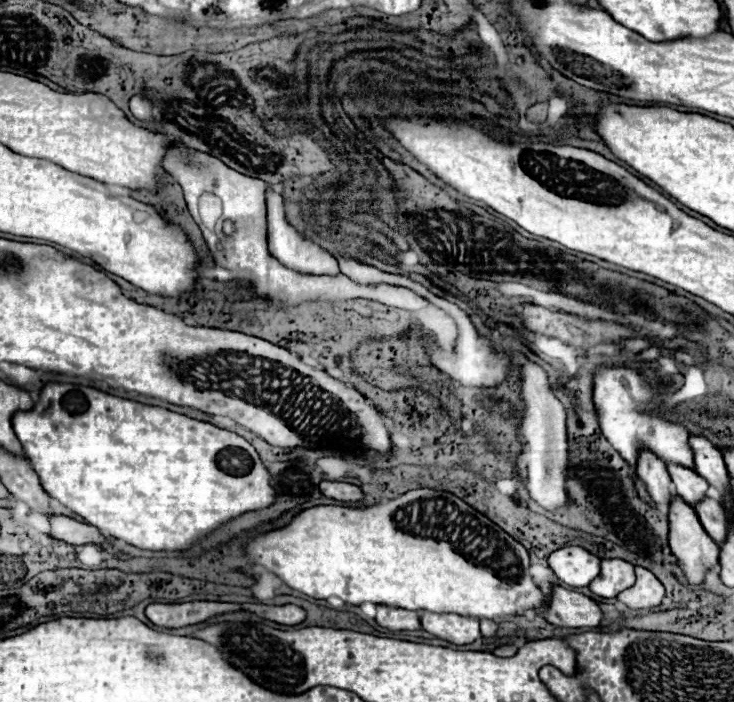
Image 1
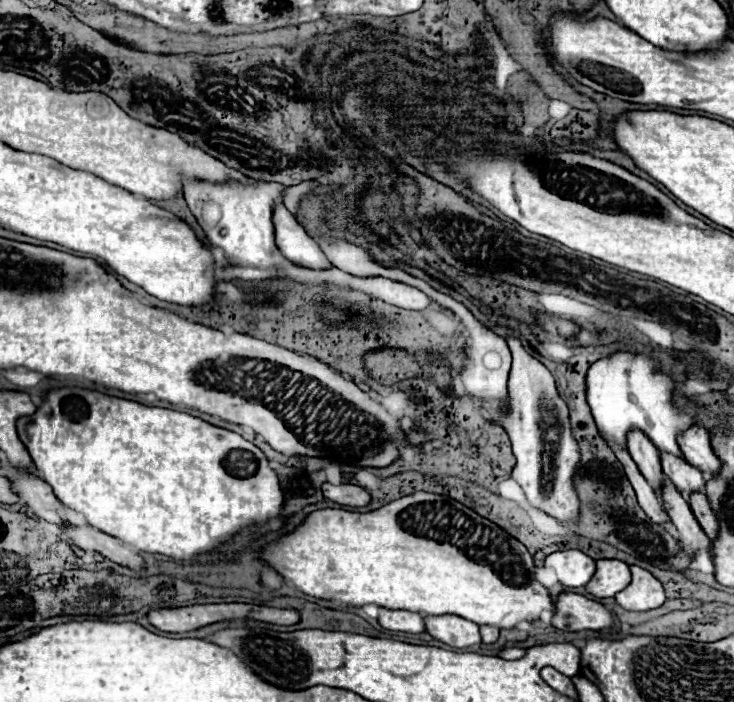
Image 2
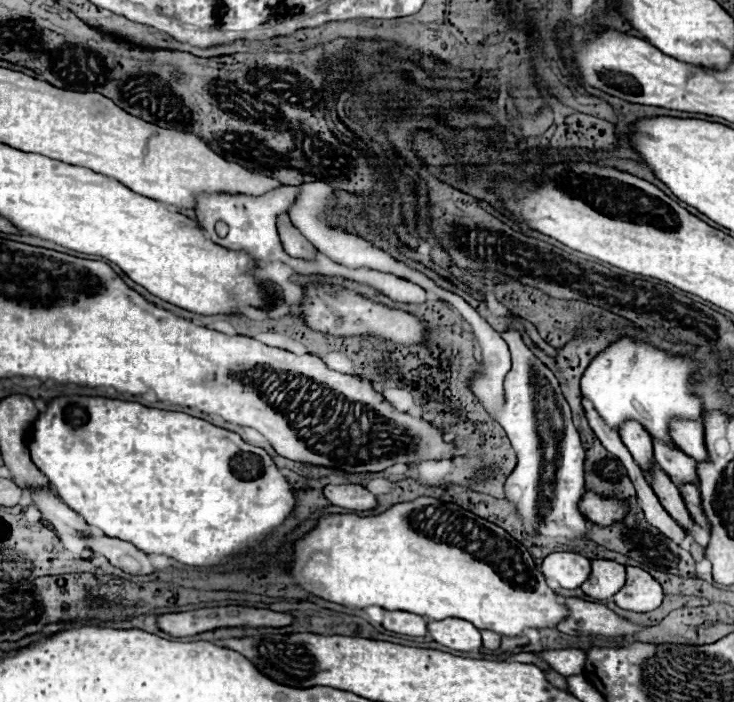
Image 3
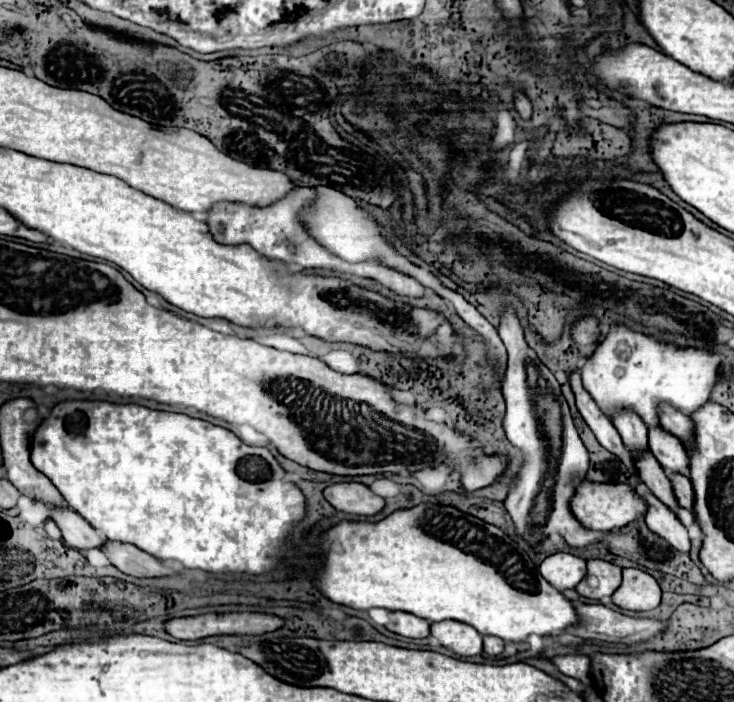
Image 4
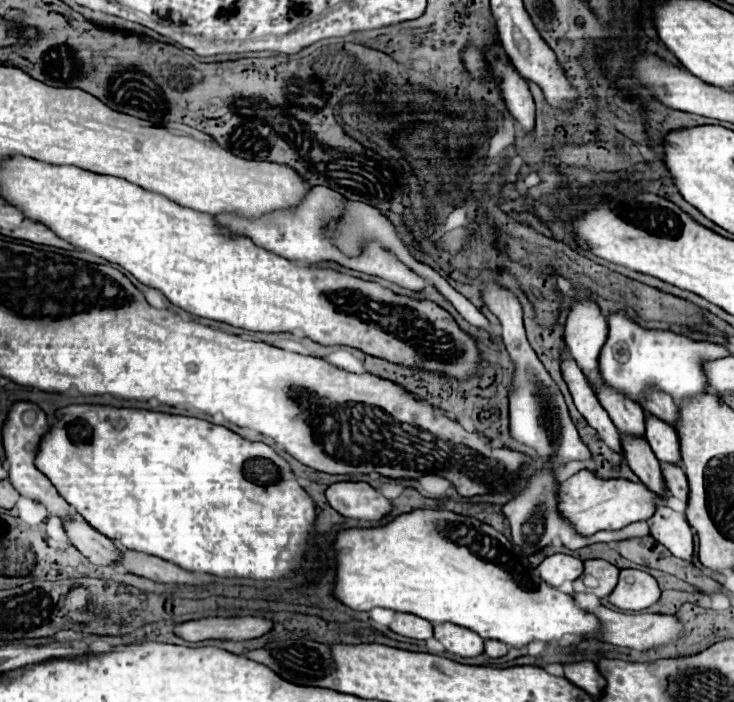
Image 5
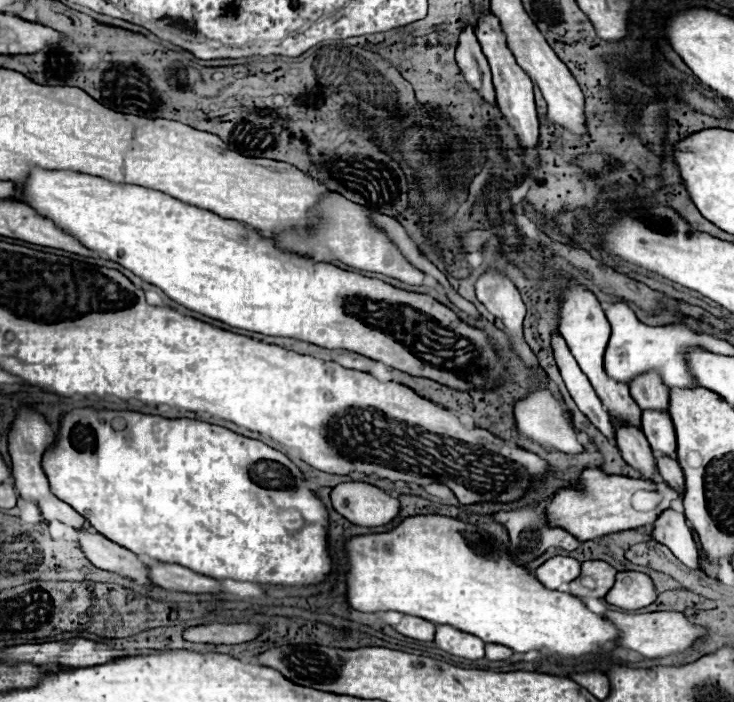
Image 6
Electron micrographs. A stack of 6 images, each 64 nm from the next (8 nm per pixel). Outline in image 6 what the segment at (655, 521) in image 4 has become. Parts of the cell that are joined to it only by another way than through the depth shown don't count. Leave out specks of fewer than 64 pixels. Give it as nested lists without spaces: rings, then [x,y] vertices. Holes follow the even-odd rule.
[[[668,510],[654,522],[654,540],[668,546],[672,554],[692,570],[700,570],[698,546],[690,528],[684,524],[684,516]]]

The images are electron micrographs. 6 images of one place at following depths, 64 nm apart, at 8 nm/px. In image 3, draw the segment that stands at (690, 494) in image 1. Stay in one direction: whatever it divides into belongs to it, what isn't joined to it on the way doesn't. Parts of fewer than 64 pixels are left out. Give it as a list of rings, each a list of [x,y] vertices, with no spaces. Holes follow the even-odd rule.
[[[652,438],[654,444],[654,460],[656,464],[678,484],[682,482],[690,482],[696,484],[698,476],[696,476],[696,460],[686,456],[680,448],[666,444],[658,438]]]

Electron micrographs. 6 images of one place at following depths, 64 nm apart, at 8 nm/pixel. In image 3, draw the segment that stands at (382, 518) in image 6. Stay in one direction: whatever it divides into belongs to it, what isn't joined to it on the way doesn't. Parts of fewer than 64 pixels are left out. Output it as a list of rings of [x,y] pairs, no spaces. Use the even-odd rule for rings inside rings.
[[[328,484],[324,486],[324,496],[330,500],[330,504],[356,512],[372,510],[378,504],[376,496],[360,484],[338,484],[338,486]]]

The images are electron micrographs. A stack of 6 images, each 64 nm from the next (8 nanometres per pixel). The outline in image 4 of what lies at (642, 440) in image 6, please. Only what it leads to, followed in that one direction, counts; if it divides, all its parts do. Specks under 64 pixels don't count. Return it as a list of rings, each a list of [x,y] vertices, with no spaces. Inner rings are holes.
[[[644,450],[642,454],[634,454],[634,468],[640,476],[640,482],[646,484],[646,488],[662,500],[670,510],[676,512],[676,498],[672,492],[672,484],[668,476],[664,474],[662,466],[658,466],[658,460],[650,454],[650,450]]]

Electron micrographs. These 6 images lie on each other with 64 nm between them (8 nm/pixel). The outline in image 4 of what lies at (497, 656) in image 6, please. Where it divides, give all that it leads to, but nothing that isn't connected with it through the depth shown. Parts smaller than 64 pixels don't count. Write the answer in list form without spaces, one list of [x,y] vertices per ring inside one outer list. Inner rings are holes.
[[[484,638],[484,652],[490,656],[504,652],[504,642],[500,638]]]

